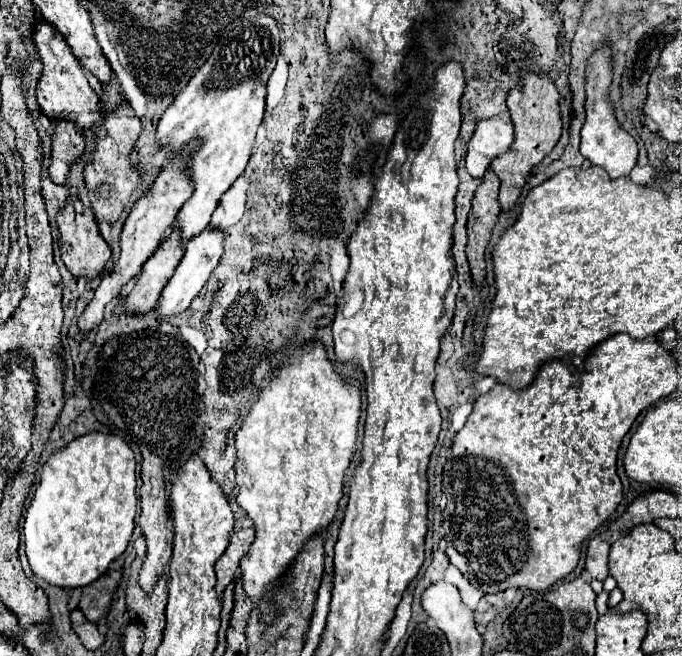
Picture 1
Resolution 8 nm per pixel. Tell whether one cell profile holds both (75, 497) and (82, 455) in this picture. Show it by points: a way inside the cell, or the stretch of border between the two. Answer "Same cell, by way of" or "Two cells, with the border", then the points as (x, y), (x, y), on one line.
Same cell, by way of (87, 493)

